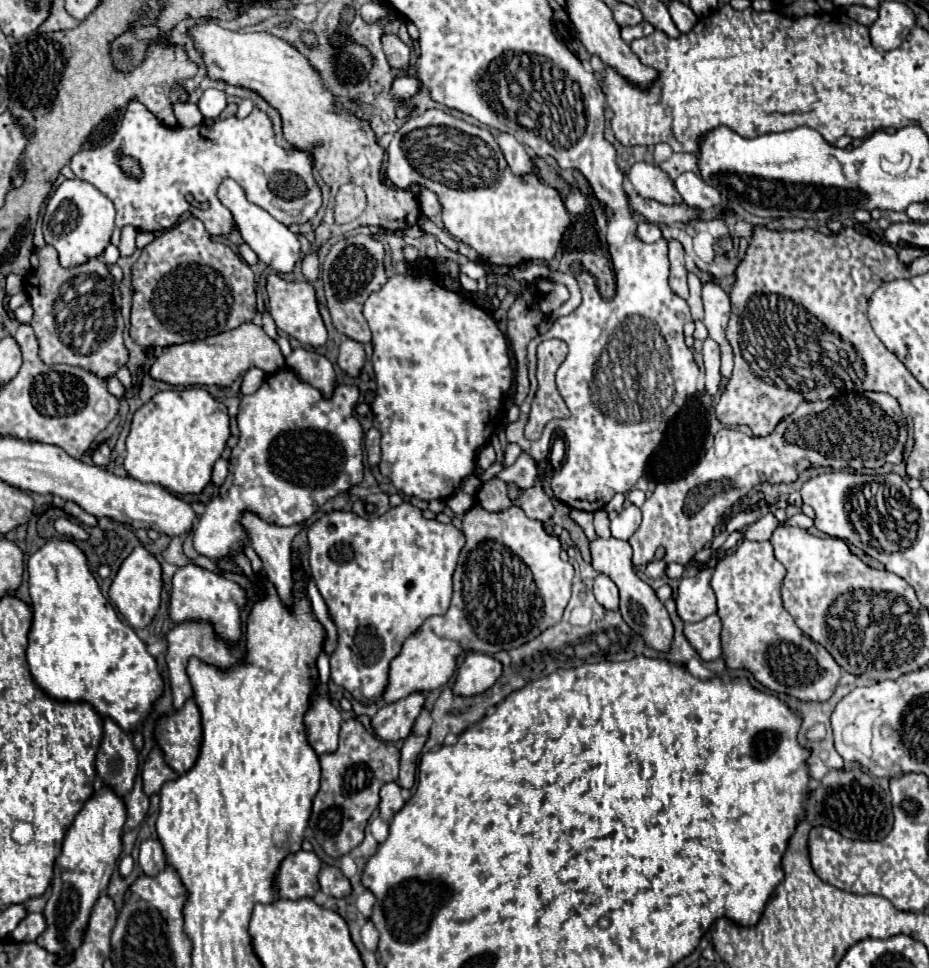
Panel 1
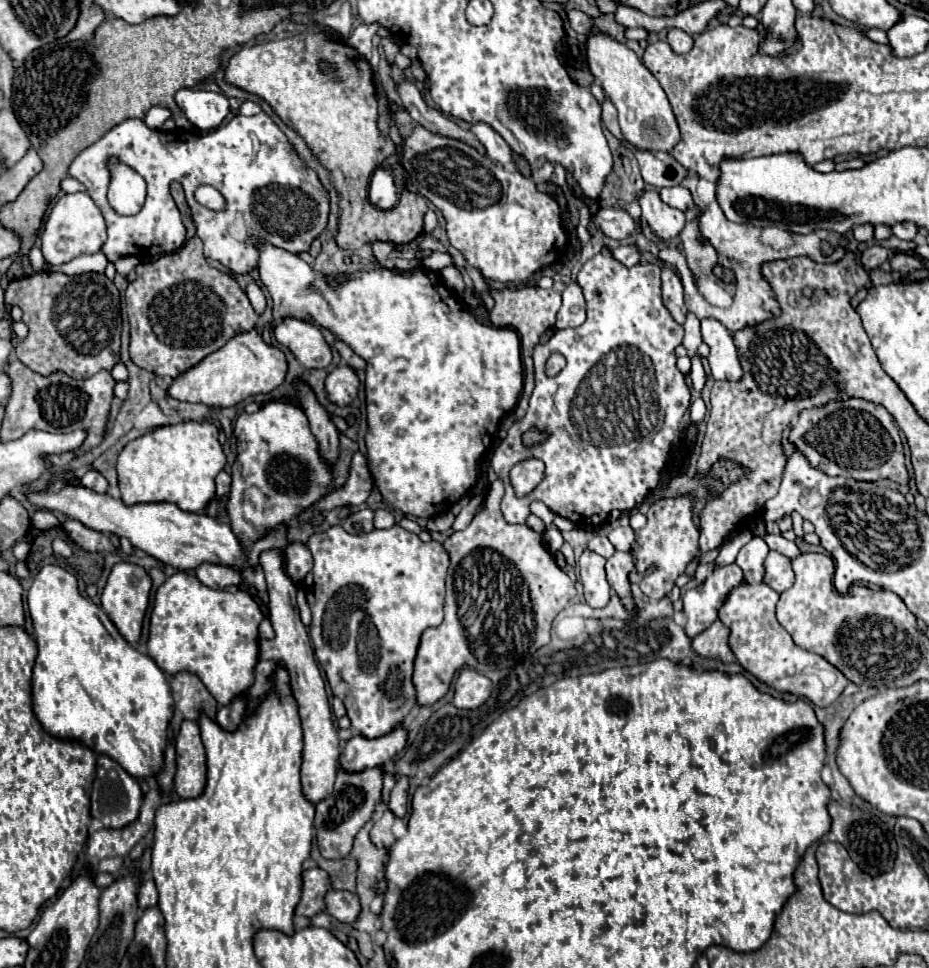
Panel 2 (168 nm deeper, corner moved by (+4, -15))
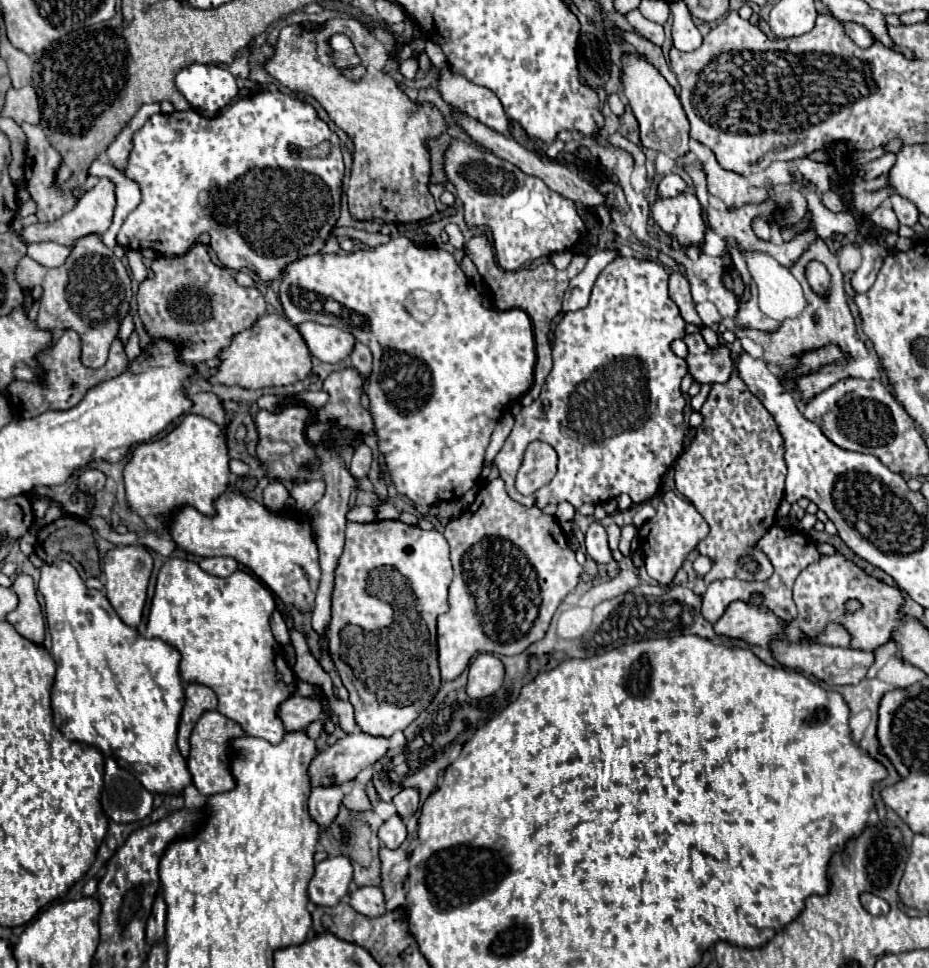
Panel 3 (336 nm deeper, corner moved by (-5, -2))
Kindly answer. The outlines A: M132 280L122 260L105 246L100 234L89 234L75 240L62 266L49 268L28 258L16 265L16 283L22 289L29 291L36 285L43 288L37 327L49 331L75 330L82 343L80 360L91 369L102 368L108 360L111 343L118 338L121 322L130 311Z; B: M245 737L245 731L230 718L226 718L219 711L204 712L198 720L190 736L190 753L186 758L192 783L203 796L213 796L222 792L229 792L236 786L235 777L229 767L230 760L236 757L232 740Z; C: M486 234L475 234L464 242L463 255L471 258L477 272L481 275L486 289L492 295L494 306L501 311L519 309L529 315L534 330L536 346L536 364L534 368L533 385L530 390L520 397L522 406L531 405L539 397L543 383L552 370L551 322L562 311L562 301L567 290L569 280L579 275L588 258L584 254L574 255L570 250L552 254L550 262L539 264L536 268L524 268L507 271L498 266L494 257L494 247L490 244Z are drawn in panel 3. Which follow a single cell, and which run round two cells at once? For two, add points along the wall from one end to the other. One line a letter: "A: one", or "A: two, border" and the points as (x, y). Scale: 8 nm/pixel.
A: one
B: one
C: two, border (574, 255), (563, 269), (557, 268), (551, 261)

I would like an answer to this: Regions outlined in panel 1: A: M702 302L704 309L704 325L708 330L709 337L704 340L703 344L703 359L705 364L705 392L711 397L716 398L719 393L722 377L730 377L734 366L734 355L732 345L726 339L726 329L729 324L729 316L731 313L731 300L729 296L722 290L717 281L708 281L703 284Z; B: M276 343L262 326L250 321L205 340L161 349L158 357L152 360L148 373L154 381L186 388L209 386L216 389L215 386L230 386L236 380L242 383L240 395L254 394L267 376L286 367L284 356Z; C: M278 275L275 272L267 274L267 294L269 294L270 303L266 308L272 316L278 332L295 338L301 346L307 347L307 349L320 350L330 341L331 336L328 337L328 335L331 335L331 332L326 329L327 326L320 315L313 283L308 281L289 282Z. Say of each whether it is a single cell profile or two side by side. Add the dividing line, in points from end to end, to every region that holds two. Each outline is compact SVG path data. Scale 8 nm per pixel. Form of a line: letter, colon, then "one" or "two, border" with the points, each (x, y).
A: two, border (709, 337), (719, 347), (721, 377)
B: two, border (267, 375), (261, 369), (251, 367), (239, 380)
C: one

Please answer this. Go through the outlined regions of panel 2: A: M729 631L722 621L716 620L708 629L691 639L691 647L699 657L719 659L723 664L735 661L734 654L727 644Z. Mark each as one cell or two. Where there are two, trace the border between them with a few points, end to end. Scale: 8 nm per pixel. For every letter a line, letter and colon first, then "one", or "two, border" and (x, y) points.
A: one

